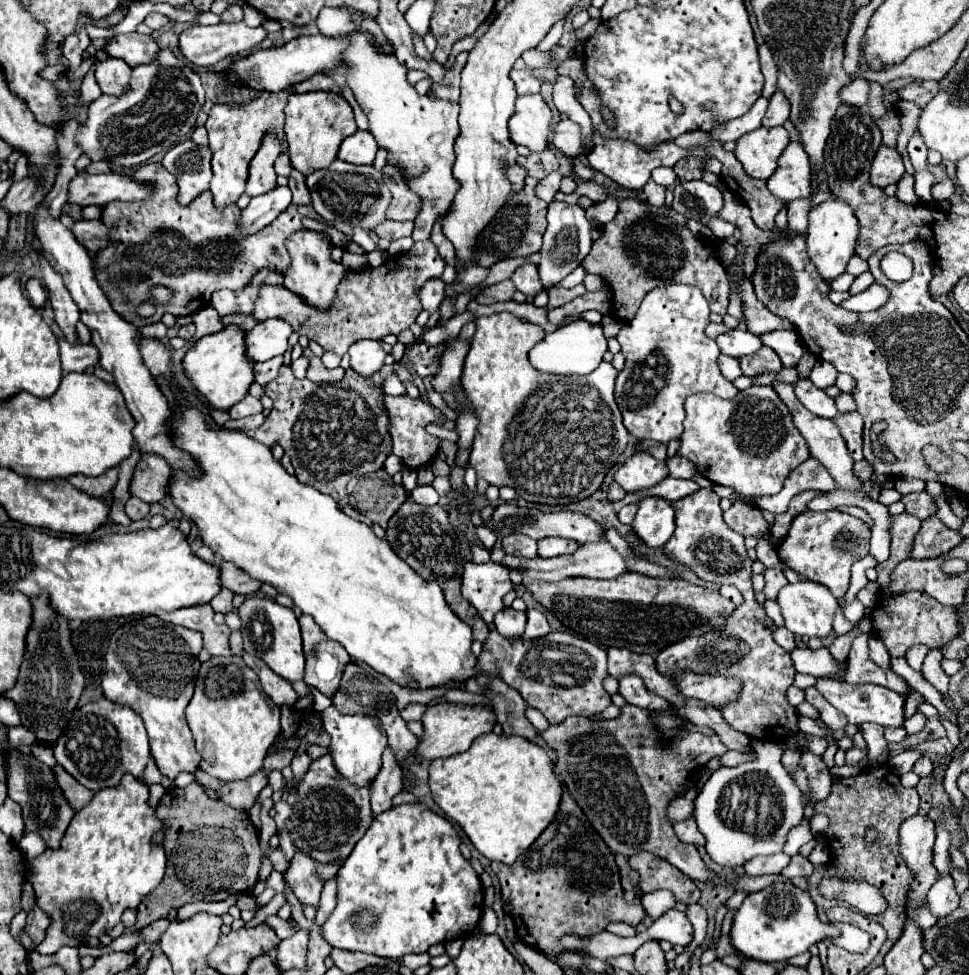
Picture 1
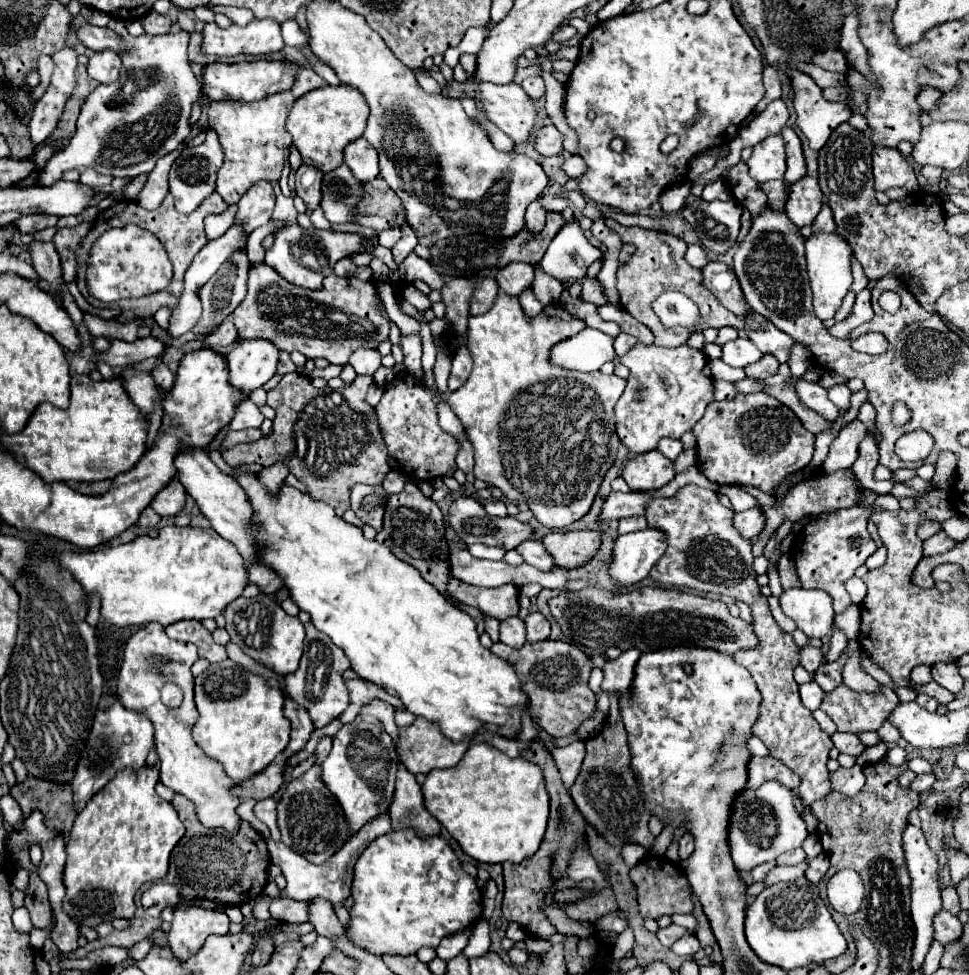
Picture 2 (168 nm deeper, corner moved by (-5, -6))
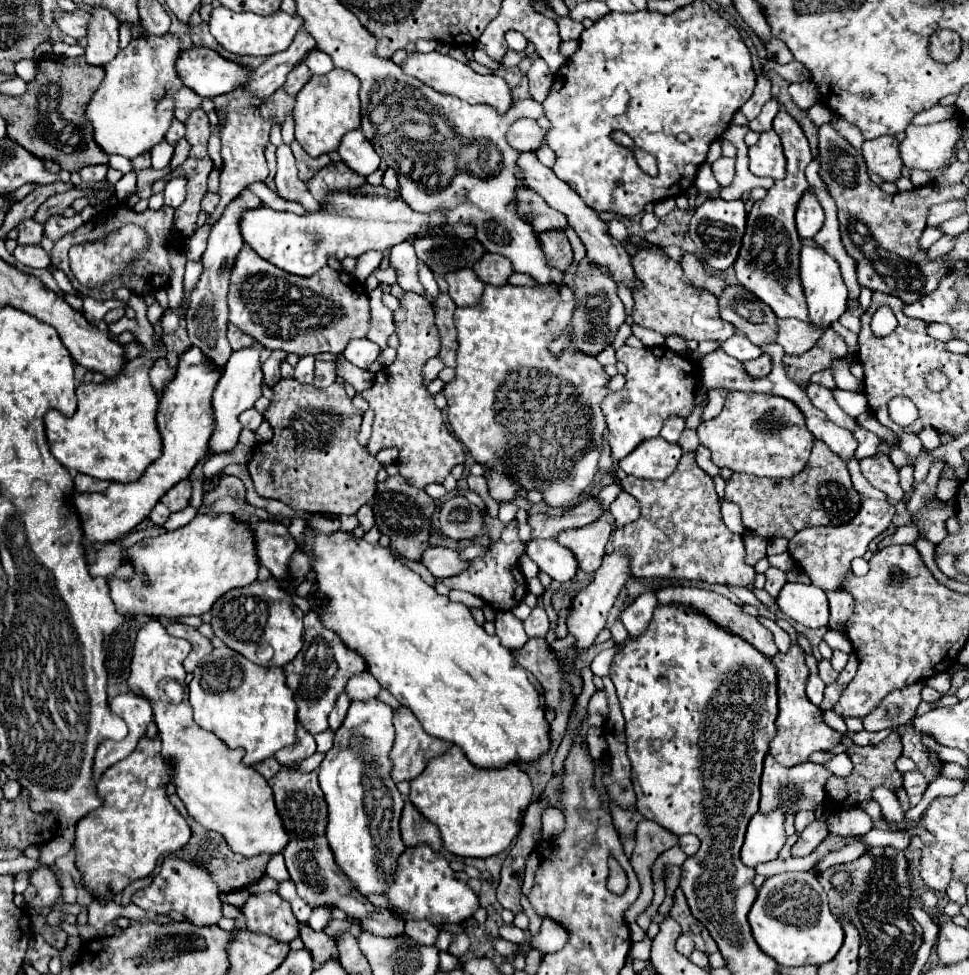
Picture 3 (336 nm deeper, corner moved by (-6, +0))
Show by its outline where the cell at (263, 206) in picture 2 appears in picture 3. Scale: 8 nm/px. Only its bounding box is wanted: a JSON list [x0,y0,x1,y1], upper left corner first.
[187,190,261,370]

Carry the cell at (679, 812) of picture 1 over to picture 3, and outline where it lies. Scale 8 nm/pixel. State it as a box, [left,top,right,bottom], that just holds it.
[625,820,679,924]

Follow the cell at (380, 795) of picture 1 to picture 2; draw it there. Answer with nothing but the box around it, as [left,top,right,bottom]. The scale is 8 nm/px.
[264,810,390,924]

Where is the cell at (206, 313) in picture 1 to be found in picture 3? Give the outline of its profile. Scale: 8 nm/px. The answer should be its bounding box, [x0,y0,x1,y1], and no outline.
[227,324,255,350]

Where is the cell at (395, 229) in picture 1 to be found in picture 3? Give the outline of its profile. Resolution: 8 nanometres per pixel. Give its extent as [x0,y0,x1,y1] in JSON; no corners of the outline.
[277,144,321,212]

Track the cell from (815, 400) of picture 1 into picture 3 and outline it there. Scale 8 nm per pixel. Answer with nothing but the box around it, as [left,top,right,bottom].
[807,384,859,432]

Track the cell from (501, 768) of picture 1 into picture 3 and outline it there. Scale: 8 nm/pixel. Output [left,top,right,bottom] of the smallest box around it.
[409,746,533,858]

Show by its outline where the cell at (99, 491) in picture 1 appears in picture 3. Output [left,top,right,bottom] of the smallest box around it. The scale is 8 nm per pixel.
[73,474,109,492]

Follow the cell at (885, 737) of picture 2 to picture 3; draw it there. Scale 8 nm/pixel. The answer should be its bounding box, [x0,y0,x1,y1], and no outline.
[863,682,923,732]

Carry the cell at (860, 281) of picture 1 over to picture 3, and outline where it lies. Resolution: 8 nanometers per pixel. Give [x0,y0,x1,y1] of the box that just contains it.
[783,330,847,390]

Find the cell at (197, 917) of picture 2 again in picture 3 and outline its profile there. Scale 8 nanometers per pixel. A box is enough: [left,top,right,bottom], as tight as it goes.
[131,856,223,926]

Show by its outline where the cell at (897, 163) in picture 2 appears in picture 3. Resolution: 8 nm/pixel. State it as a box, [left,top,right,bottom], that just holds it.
[863,136,903,182]

